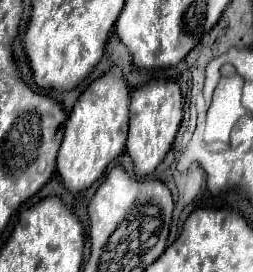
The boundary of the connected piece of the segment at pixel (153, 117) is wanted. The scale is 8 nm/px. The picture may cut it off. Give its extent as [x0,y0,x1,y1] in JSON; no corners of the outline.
[127,80,183,176]

